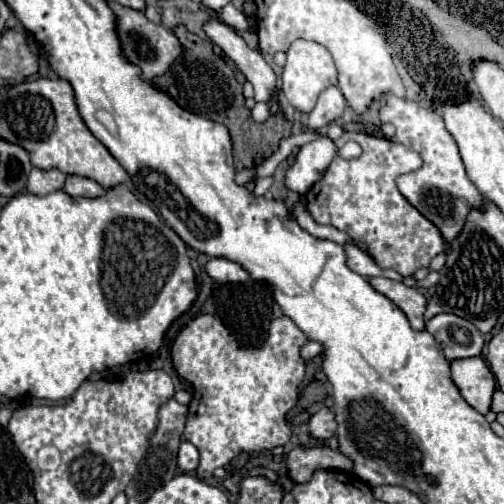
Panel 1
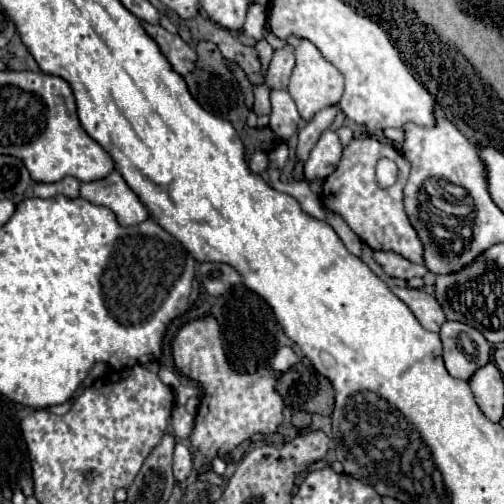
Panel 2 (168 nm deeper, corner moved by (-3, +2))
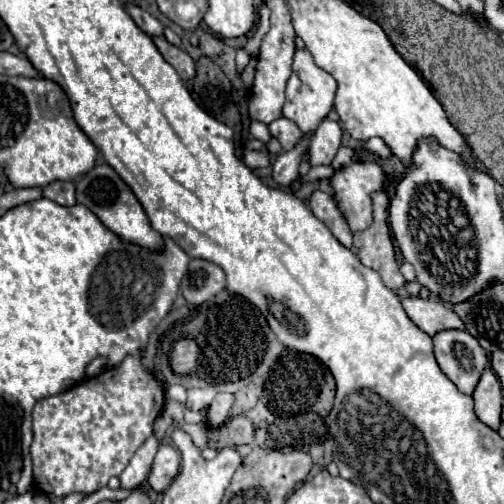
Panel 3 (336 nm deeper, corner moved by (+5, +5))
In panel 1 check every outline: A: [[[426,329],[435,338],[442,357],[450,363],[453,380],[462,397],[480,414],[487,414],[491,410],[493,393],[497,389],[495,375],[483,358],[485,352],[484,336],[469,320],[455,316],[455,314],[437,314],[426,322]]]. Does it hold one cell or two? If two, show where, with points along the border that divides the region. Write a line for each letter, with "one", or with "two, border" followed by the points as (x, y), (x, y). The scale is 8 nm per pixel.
A: two, border (482, 356), (465, 357), (450, 363)

